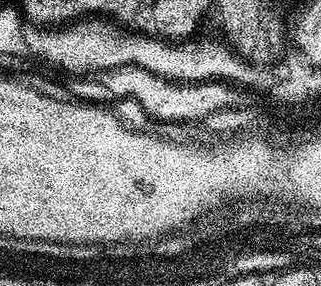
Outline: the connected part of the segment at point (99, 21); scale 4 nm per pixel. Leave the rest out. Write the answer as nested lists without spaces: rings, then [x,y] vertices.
[[[86,17],[50,29],[28,30],[26,50],[63,71],[72,71],[75,77],[90,76],[90,71],[104,73],[117,66],[139,66],[178,83],[202,83],[212,78],[213,71],[207,68],[203,47],[197,40],[195,37],[186,41],[158,39],[103,17]]]

